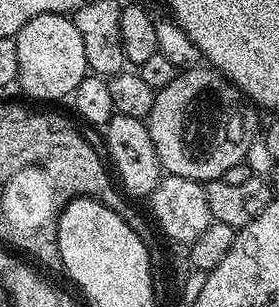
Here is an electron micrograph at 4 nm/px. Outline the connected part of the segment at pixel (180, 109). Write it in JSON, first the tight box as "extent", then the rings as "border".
{"extent":[146,67,257,183],"border":[[[211,67],[203,68],[177,72],[166,87],[156,90],[154,107],[146,118],[161,170],[201,183],[221,180],[230,167],[247,158],[244,156],[252,145],[257,113],[231,81]]]}

